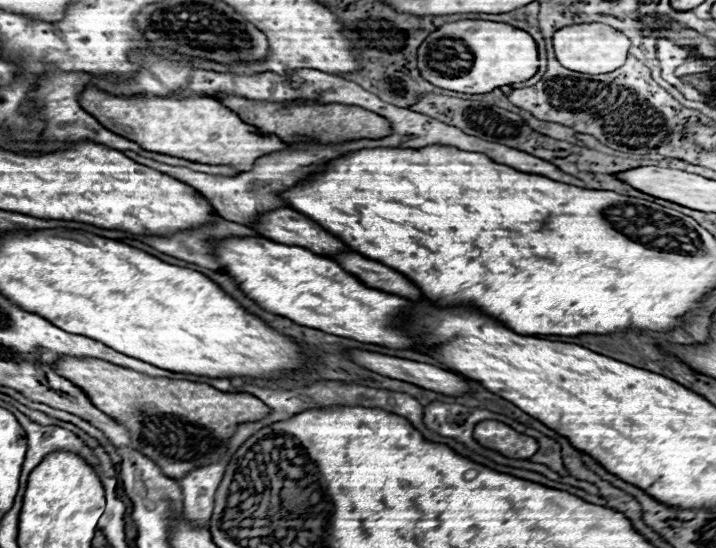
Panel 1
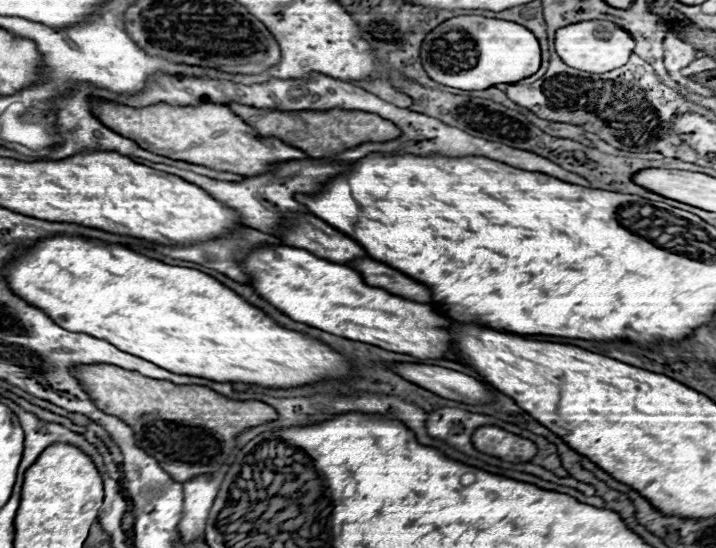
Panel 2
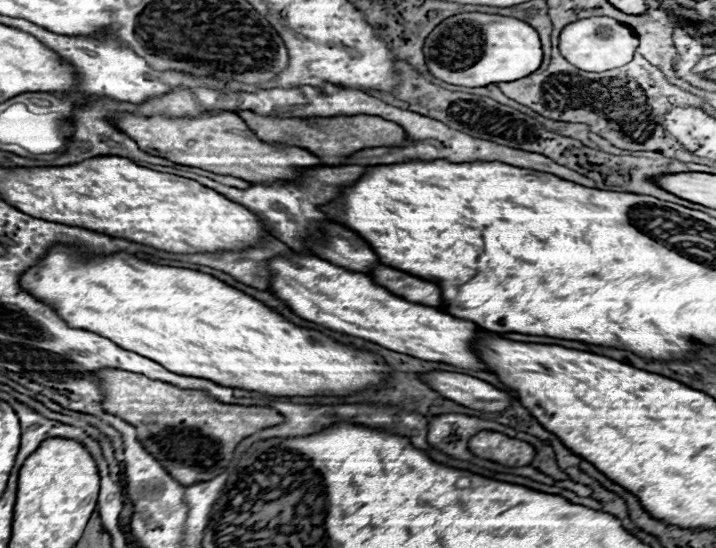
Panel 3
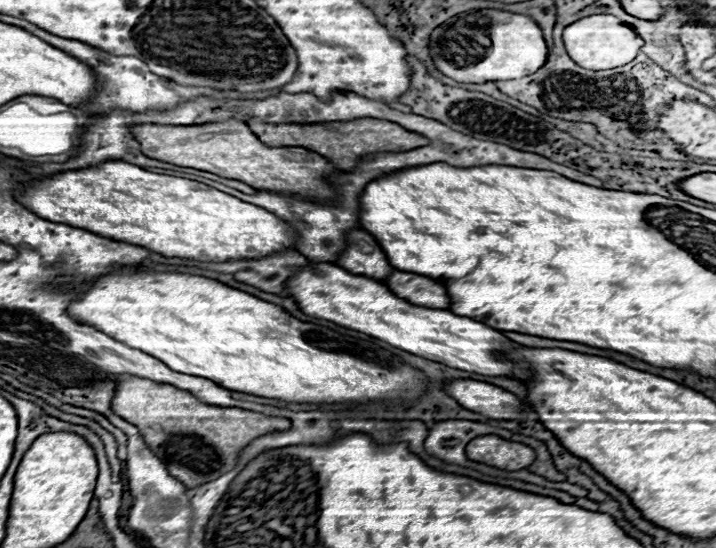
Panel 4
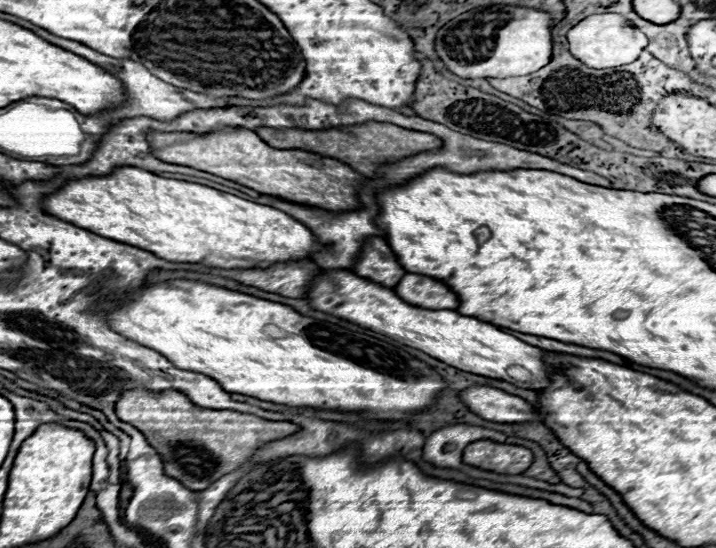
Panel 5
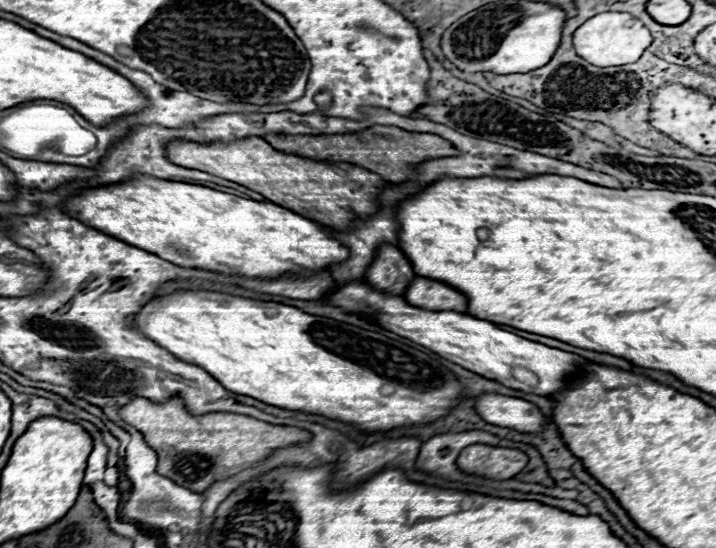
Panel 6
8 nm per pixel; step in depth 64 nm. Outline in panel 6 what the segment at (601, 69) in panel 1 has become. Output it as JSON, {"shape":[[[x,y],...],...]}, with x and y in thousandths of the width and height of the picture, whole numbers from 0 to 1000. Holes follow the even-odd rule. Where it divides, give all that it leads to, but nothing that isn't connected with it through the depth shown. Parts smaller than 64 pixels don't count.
{"shape":[[[841,22],[824,36],[818,36],[802,58],[802,88],[804,99],[818,106],[818,113],[830,120],[869,120],[888,113],[897,95],[913,77],[908,55],[877,22]]]}

